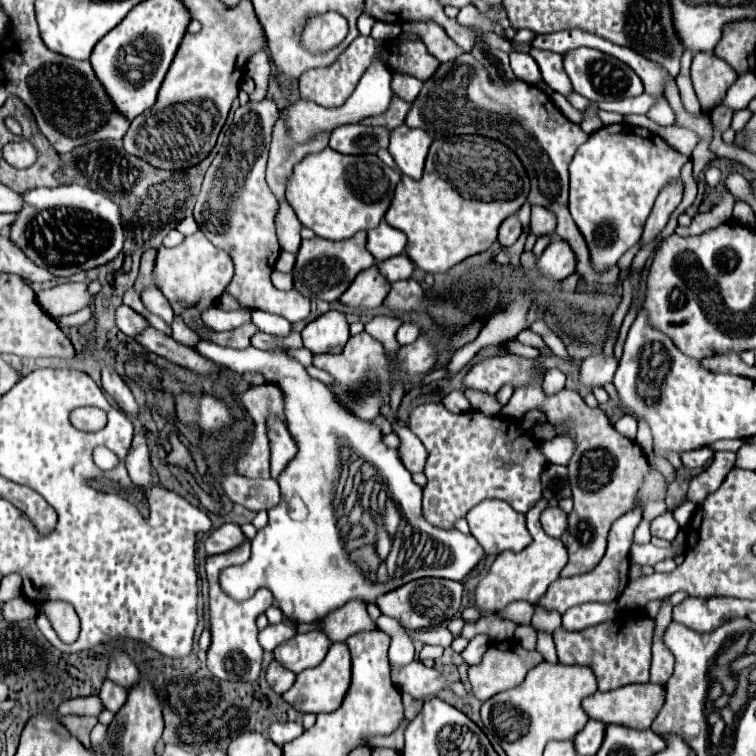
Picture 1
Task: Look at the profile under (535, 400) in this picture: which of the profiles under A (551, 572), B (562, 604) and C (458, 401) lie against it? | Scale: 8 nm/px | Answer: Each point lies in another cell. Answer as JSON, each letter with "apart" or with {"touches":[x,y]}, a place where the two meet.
{"A":{"touches":[567,556]},"B":{"touches":[605,547]},"C":"apart"}

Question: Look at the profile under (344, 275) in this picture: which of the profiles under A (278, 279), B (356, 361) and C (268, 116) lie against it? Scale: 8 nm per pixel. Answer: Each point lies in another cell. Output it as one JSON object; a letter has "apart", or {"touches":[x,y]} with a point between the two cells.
{"A":{"touches":[292,280]},"B":"apart","C":{"touches":[302,294]}}

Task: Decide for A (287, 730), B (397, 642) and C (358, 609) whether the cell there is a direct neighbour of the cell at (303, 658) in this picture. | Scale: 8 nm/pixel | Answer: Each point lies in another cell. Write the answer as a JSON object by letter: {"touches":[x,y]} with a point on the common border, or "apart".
{"A":"apart","B":"apart","C":{"touches":[326,634]}}

